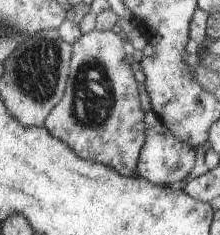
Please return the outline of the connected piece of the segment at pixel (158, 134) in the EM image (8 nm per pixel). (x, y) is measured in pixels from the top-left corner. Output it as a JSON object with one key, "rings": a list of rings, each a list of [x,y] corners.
{"rings":[[[147,107],[146,113],[147,141],[141,152],[137,168],[138,176],[157,185],[177,187],[179,183],[182,183],[182,179],[186,179],[188,173],[194,169],[194,165],[196,165],[196,149],[172,133],[152,109]]]}

